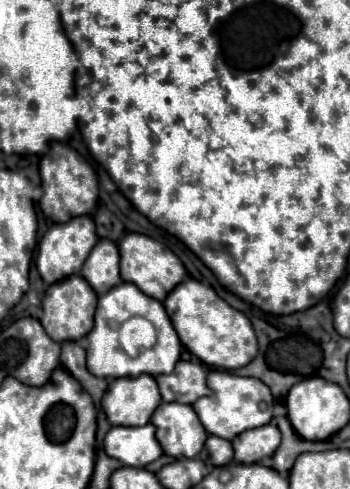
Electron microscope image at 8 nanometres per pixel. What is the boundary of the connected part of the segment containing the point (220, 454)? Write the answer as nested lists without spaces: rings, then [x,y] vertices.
[[[209,436],[205,442],[205,448],[201,450],[199,458],[207,466],[225,466],[233,460],[233,448],[229,440],[223,440],[219,436]]]

